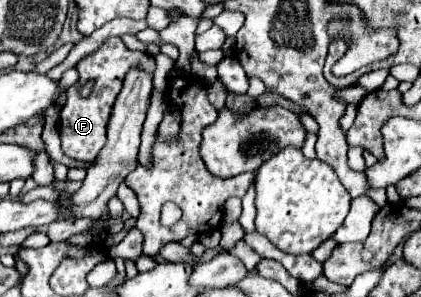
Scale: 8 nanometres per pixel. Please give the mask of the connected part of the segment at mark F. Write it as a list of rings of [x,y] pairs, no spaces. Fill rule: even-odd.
[[[112,37],[108,39],[98,51],[94,51],[92,55],[84,57],[76,69],[80,75],[80,83],[82,79],[94,79],[94,95],[90,95],[90,99],[82,99],[78,95],[78,91],[70,89],[70,95],[62,107],[60,113],[60,137],[62,137],[62,151],[64,155],[72,157],[72,159],[80,159],[80,161],[92,161],[94,159],[94,149],[102,149],[104,147],[104,127],[110,121],[110,113],[114,107],[114,101],[122,89],[122,81],[124,75],[130,67],[134,65],[142,65],[146,67],[146,71],[154,71],[154,59],[152,55],[142,55],[136,51],[128,51],[122,43],[120,37]]]

